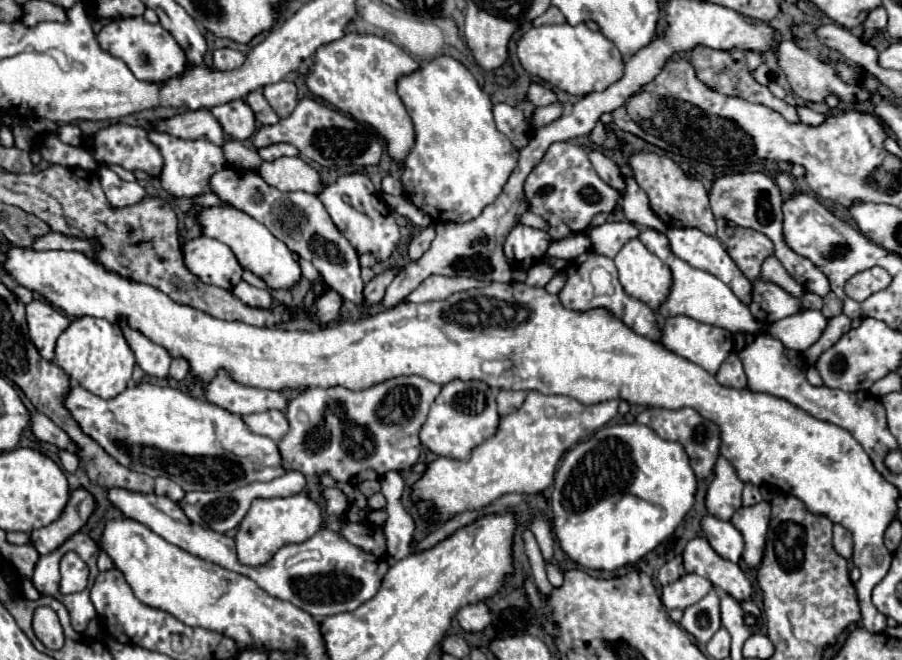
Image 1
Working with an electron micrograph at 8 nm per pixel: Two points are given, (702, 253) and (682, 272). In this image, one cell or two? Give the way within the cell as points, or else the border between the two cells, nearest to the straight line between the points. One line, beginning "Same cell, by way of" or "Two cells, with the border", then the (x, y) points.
Two cells, with the border (666, 233), (671, 249), (679, 259), (686, 261), (695, 269), (702, 269), (712, 273), (715, 277), (721, 279), (725, 285), (728, 285), (737, 296)

